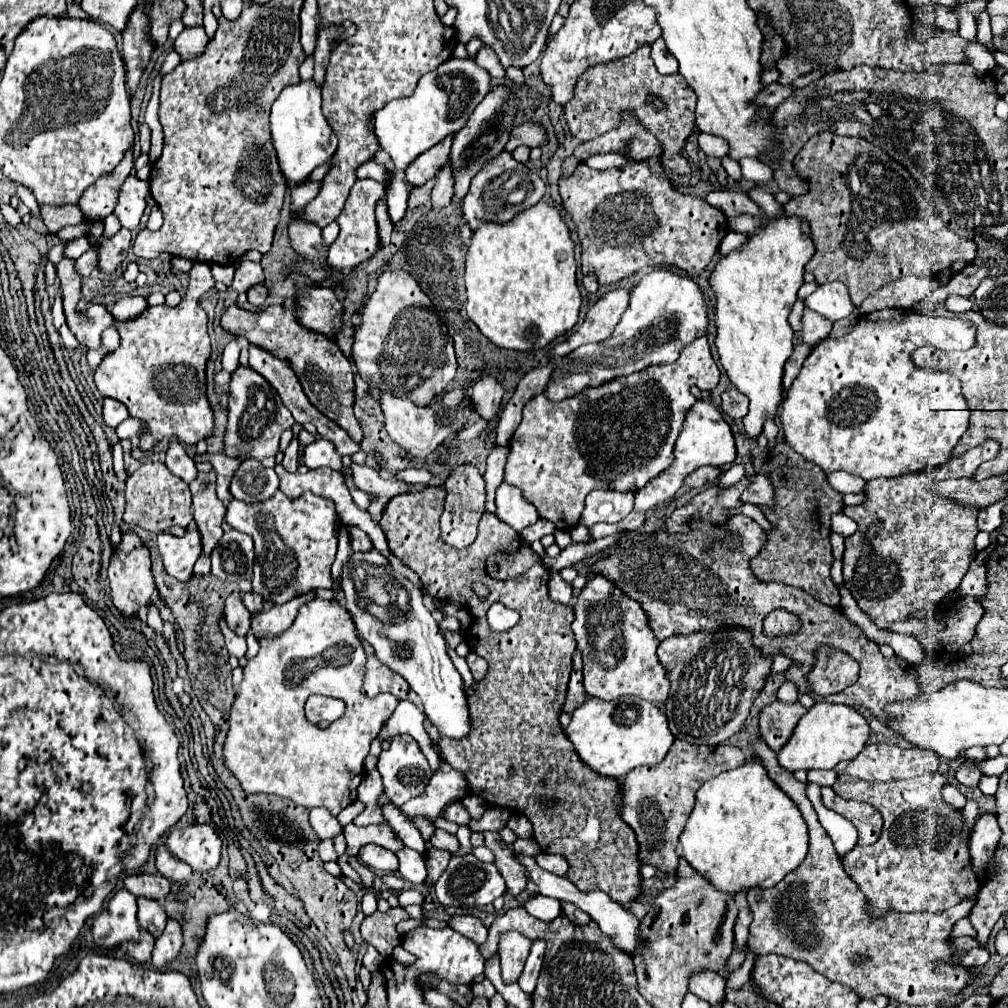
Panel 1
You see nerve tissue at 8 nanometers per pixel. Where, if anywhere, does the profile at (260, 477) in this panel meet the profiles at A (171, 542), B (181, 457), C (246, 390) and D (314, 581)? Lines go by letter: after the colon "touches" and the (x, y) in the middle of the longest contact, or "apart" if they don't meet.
A: apart
B: apart
C: touches (260, 463)
D: touches (253, 502)

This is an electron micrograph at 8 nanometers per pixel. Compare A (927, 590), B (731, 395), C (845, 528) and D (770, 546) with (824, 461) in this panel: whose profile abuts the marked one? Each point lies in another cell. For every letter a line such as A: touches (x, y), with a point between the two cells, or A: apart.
A: touches (897, 476)
B: apart
C: apart
D: touches (805, 458)

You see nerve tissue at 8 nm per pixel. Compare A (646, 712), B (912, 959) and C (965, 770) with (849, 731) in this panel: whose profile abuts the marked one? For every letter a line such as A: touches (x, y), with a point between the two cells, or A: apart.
A: apart
B: touches (781, 767)
C: apart

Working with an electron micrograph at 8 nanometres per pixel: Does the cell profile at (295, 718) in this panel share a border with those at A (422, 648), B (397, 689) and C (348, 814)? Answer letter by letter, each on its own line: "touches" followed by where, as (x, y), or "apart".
A: touches (352, 620)
B: touches (380, 693)
C: touches (346, 807)

